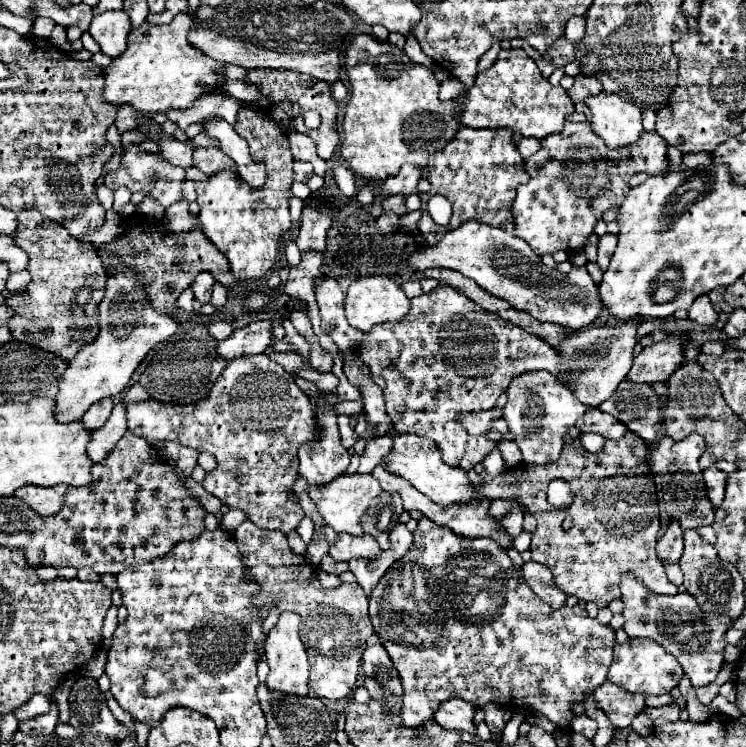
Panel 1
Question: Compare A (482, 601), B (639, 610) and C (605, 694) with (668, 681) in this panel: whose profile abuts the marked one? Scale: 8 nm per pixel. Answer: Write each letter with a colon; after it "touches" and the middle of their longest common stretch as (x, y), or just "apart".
A: touches (611, 662)
B: touches (664, 648)
C: touches (626, 689)

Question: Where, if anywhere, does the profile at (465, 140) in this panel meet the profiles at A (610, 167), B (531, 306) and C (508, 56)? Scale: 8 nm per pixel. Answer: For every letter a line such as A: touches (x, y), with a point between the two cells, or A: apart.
A: touches (516, 193)
B: touches (468, 221)
C: touches (489, 128)

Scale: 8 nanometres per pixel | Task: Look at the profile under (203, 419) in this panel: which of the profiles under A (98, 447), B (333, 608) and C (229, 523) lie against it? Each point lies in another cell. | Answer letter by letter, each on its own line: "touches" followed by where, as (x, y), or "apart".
A: touches (126, 418)
B: touches (265, 528)
C: touches (242, 510)

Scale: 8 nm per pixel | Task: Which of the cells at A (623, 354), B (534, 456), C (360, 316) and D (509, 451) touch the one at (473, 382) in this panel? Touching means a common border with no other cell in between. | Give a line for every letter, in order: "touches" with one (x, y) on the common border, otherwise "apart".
A: touches (562, 356)
B: touches (533, 370)
C: touches (391, 320)
D: apart

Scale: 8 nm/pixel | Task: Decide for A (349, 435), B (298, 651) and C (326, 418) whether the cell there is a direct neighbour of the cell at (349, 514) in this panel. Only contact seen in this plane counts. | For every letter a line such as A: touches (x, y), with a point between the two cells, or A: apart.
A: apart
B: apart
C: touches (326, 483)

